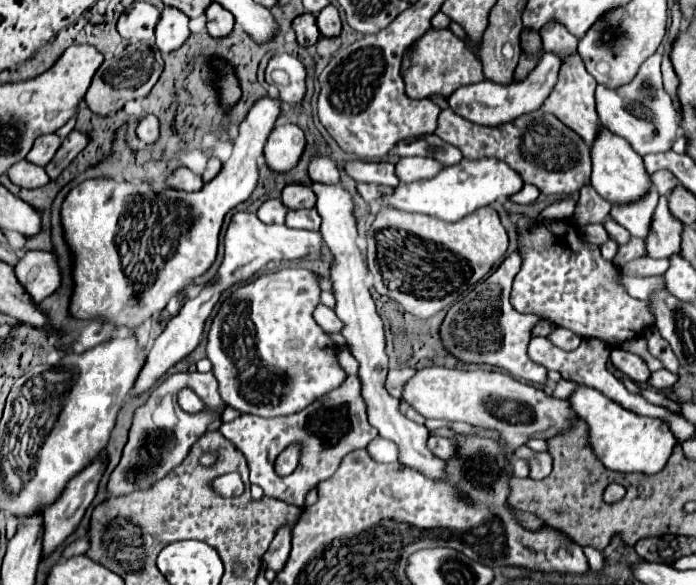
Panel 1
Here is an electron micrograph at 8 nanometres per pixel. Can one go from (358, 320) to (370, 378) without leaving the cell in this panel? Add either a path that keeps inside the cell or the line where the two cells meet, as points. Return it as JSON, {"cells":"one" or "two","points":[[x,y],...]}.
{"cells":"one","points":[[361,349]]}

